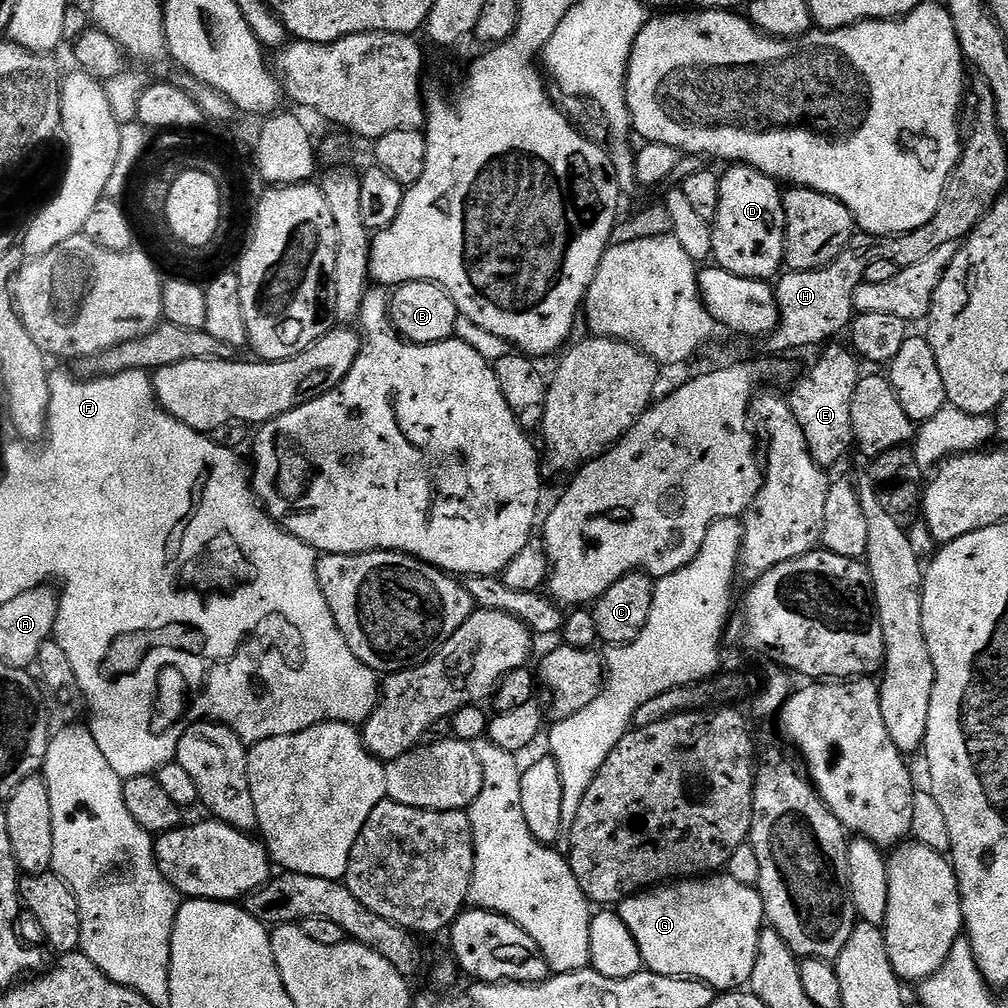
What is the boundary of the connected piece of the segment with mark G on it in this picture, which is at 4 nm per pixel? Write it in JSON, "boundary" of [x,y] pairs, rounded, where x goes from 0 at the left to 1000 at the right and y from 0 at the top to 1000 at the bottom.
{"boundary":[[[720,867],[679,871],[623,889],[615,894],[613,904],[617,915],[621,915],[621,923],[625,923],[629,935],[633,935],[642,963],[694,972],[707,982],[734,982],[745,973],[754,926],[760,917],[758,896],[750,881],[736,879],[736,875],[728,875],[728,871]]]}

